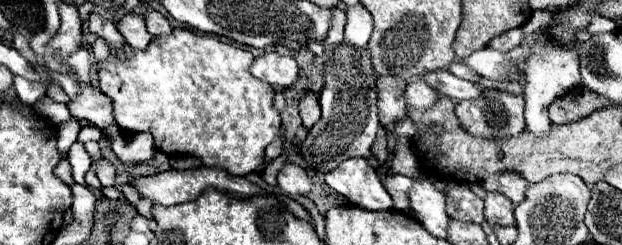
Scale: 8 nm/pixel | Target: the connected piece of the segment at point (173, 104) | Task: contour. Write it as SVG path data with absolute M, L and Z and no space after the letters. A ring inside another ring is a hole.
M175 28L169 36L155 36L147 50L135 50L131 58L117 60L117 56L111 54L99 62L99 88L111 98L119 128L149 132L155 140L155 148L167 156L191 154L205 166L219 166L233 176L245 176L263 170L265 146L281 134L281 116L273 108L271 86L251 76L251 60L251 52L225 44L215 36Z

